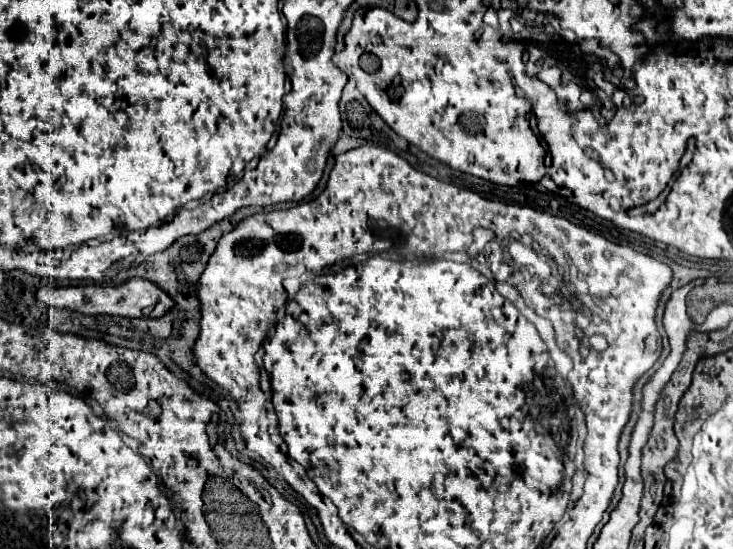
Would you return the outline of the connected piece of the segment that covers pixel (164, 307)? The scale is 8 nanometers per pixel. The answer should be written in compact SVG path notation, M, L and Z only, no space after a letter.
M129 279L123 285L117 287L103 287L103 285L85 285L85 287L43 287L37 297L47 303L49 307L63 309L69 307L79 313L87 315L121 315L121 317L149 317L155 311L155 317L165 315L169 307L173 307L173 301L161 287L155 287L155 283L149 283L147 279Z

